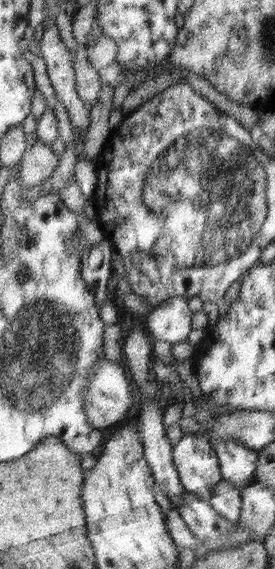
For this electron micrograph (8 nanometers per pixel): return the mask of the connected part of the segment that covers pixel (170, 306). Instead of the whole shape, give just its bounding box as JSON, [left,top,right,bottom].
[146,297,193,343]

